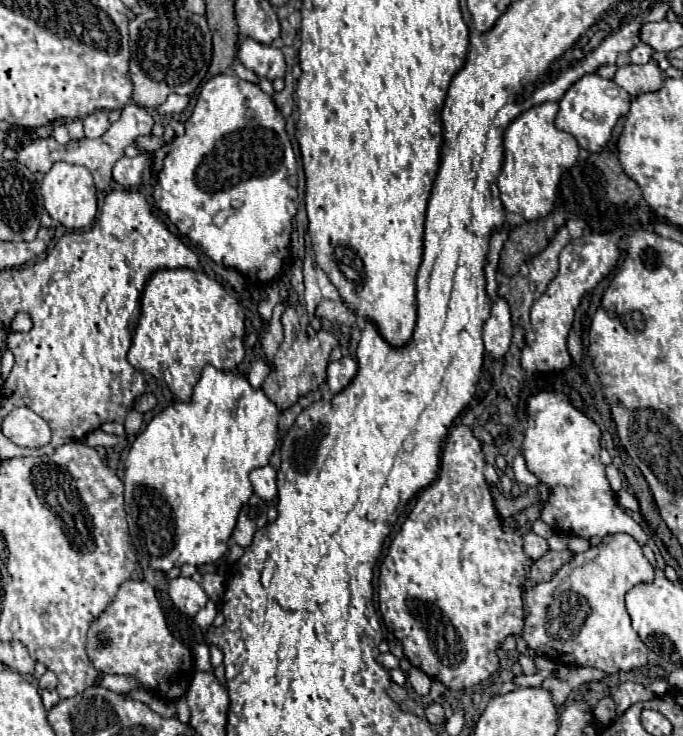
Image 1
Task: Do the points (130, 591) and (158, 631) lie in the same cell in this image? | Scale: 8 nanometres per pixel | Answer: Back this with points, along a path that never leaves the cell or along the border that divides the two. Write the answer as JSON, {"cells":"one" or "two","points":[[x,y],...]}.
{"cells":"one","points":[[158,622]]}

